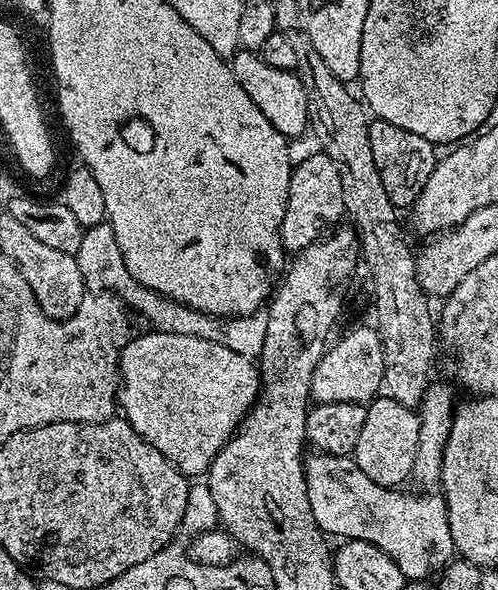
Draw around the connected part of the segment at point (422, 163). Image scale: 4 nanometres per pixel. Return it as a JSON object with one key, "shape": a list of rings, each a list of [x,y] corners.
{"shape":[[[376,118],[370,124],[368,133],[369,143],[372,145],[375,171],[380,175],[385,193],[388,194],[396,208],[410,208],[433,173],[437,162],[436,144],[417,133],[401,129],[380,118]]]}

